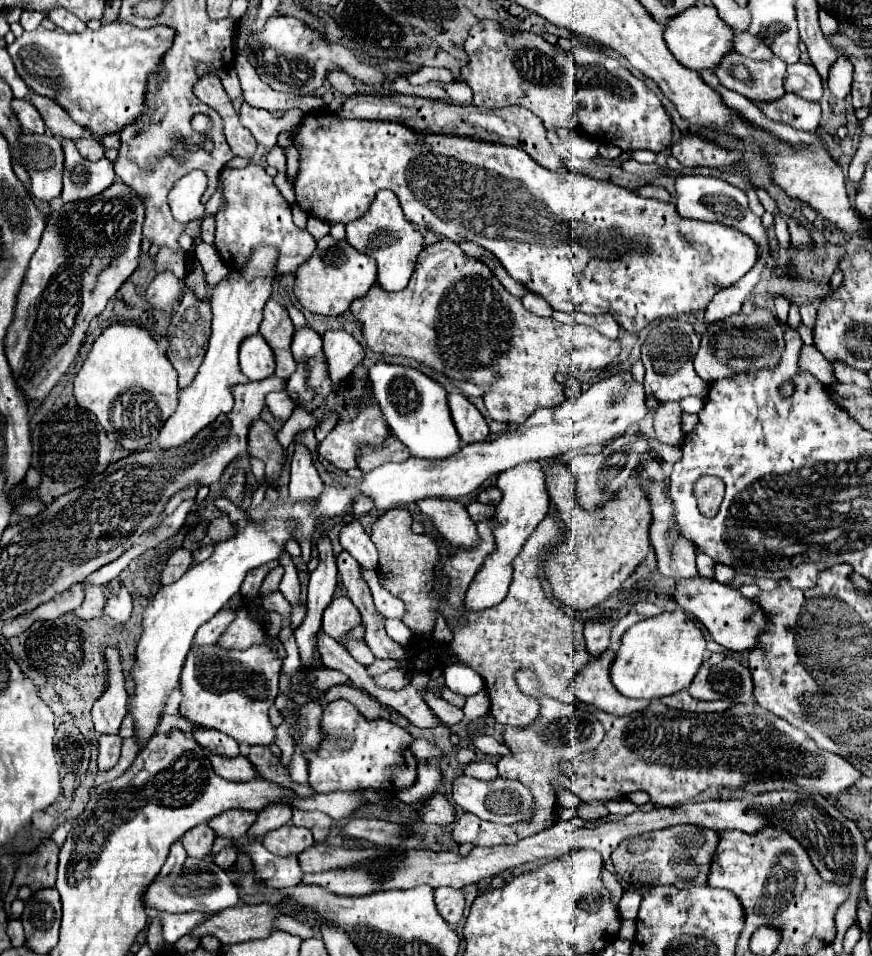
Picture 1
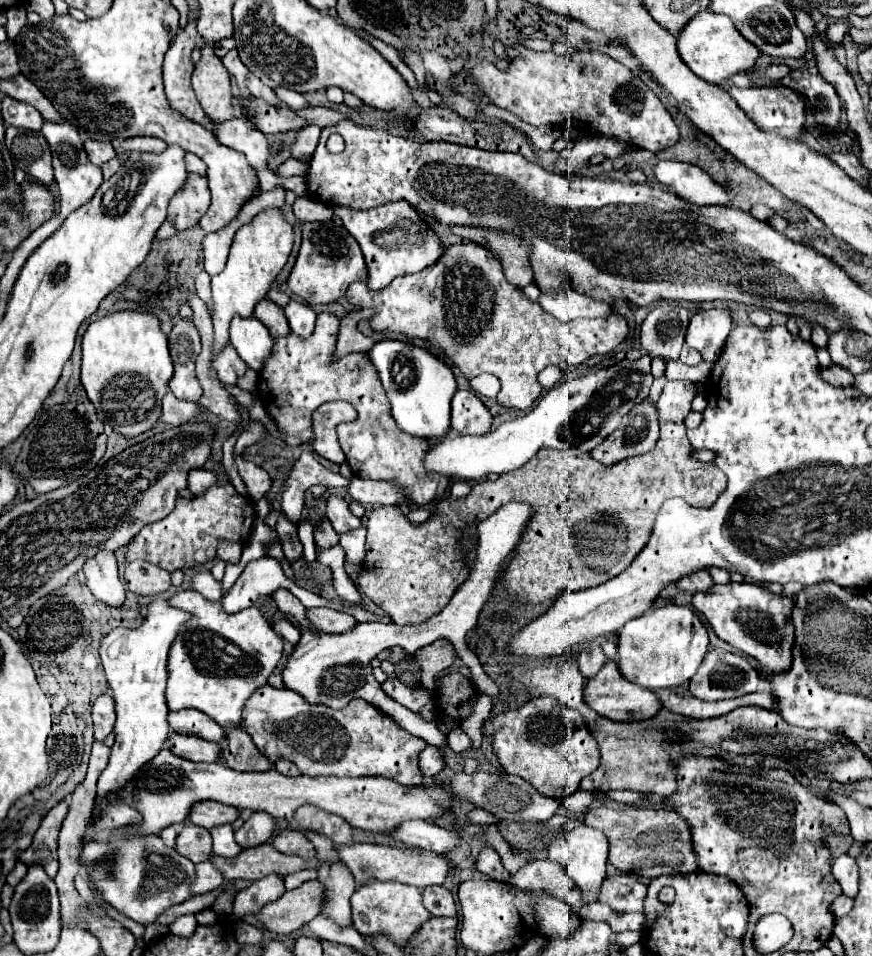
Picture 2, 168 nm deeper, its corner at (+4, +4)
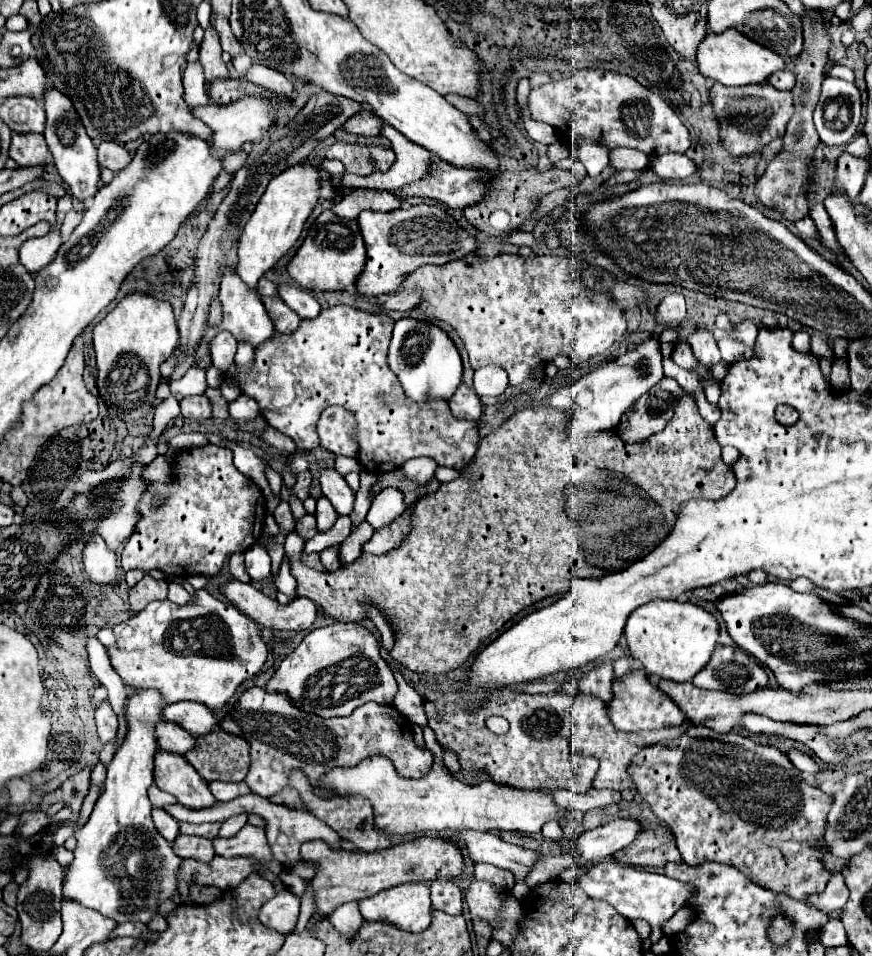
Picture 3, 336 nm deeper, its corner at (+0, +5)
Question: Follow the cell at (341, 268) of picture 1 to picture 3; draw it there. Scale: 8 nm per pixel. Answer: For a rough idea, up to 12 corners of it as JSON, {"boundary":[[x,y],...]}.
{"boundary":[[329,210],[287,266],[305,290],[347,290],[367,262],[355,220]]}

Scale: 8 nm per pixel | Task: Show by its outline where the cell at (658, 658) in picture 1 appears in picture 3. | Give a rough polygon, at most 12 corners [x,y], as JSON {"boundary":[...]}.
{"boundary":[[653,600],[629,616],[629,654],[647,674],[687,682],[719,626],[691,602]]}

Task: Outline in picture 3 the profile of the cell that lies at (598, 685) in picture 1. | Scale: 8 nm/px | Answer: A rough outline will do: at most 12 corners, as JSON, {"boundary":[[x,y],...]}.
{"boundary":[[641,668],[613,680],[607,716],[625,732],[679,726],[685,714]]}

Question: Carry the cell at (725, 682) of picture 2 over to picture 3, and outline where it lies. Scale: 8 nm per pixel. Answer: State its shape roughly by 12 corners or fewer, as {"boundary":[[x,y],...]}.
{"boundary":[[717,646],[693,678],[703,690],[745,694],[765,688],[753,656]]}

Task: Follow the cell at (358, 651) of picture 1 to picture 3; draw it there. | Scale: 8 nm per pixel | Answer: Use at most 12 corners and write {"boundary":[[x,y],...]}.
{"boundary":[[239,580],[221,592],[259,626],[307,630],[321,616],[299,596],[281,606]]}

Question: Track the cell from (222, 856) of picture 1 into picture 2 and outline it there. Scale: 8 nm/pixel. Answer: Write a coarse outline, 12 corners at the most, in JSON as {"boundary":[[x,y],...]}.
{"boundary":[[211,861],[195,865],[191,893],[207,893],[225,881]]}

